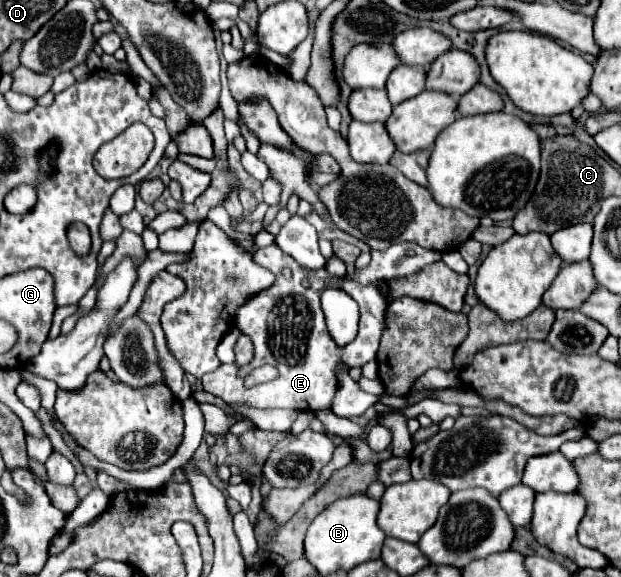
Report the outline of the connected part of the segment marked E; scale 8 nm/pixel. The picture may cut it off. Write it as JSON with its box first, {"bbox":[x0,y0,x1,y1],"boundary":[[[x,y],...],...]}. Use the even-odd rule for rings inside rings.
{"bbox":[202,243,440,411],"boundary":[[[394,243],[392,247],[384,251],[372,251],[372,261],[366,269],[356,271],[356,275],[348,277],[330,277],[326,269],[322,271],[306,271],[304,267],[298,267],[290,255],[278,251],[278,247],[270,245],[264,249],[258,249],[254,253],[254,263],[270,269],[276,275],[276,283],[270,287],[254,293],[248,297],[242,307],[238,307],[236,313],[236,327],[250,335],[254,343],[254,361],[246,367],[238,369],[234,365],[220,365],[216,371],[206,373],[202,377],[204,391],[224,399],[228,405],[248,405],[256,409],[296,409],[296,411],[322,411],[332,407],[332,399],[338,391],[338,367],[342,363],[352,367],[364,367],[366,363],[376,359],[380,335],[384,329],[384,315],[386,315],[386,299],[380,295],[378,281],[388,281],[392,277],[406,277],[424,265],[430,265],[434,261],[440,261],[438,251],[428,251],[422,247],[416,247],[414,243]],[[408,251],[414,251],[414,257],[408,255]],[[282,267],[292,269],[292,279],[286,281],[280,275]],[[330,285],[344,289],[358,305],[360,305],[360,325],[358,335],[348,345],[336,345],[330,337],[324,313],[320,309],[320,293]],[[272,365],[278,369],[278,379],[270,383],[262,383],[256,387],[246,389],[244,379],[248,373],[252,373],[256,367]]]}

